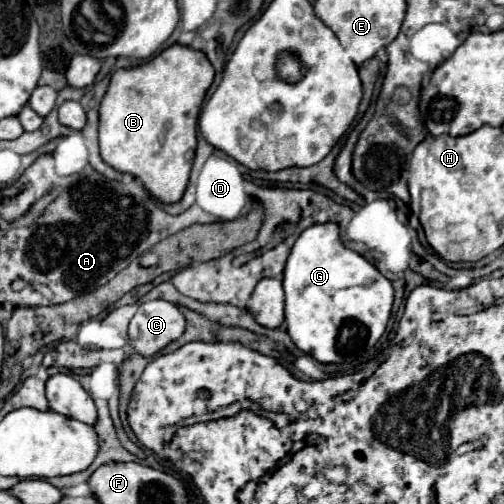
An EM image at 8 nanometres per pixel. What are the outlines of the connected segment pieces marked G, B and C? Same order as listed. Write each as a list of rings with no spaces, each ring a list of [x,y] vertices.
[[[335,223],[313,225],[299,235],[283,271],[283,289],[285,325],[291,341],[321,363],[343,363],[343,357],[345,363],[355,361],[375,347],[391,317],[391,281],[339,241]]]
[[[173,45],[161,51],[157,57],[135,69],[115,71],[109,91],[99,107],[99,147],[107,165],[121,173],[131,173],[141,179],[147,191],[161,203],[181,201],[189,183],[189,171],[197,147],[197,119],[207,89],[213,83],[213,67],[205,53],[185,45]]]
[[[155,299],[141,303],[129,323],[129,339],[139,355],[155,357],[185,331],[185,319],[175,303]]]

